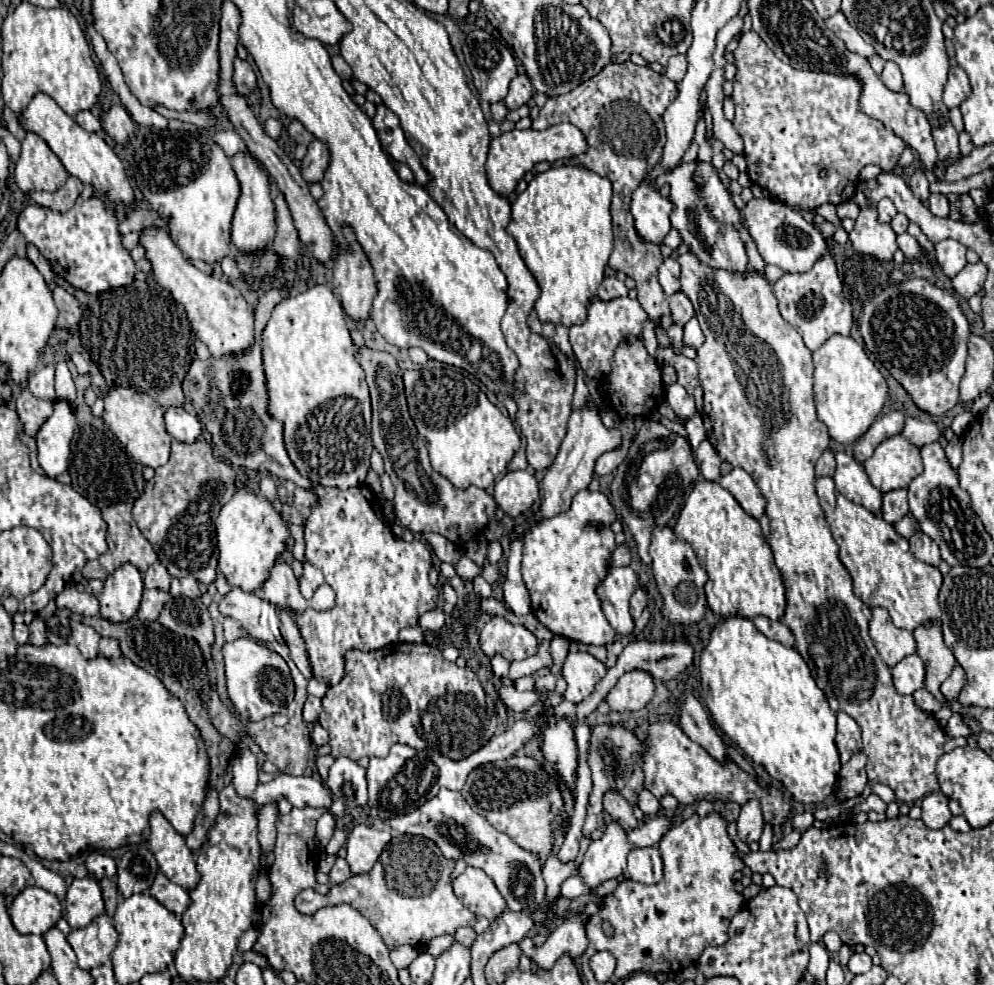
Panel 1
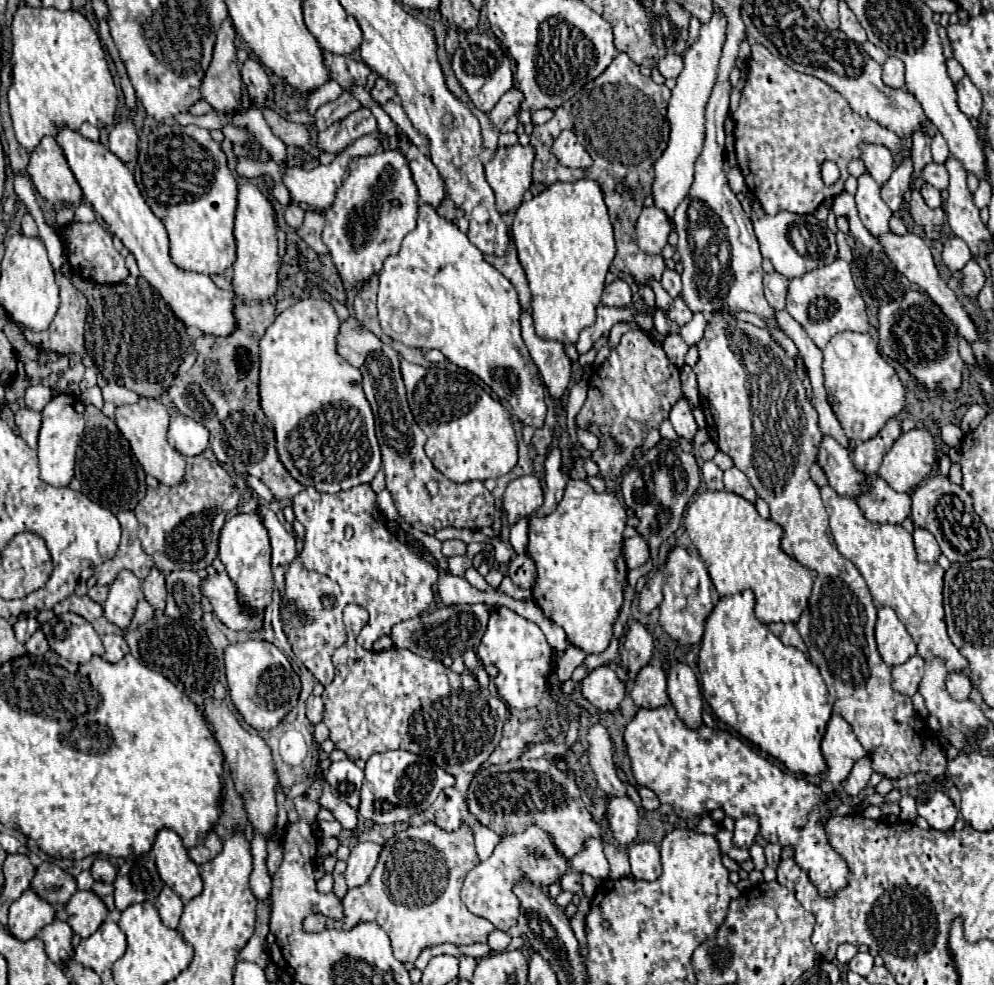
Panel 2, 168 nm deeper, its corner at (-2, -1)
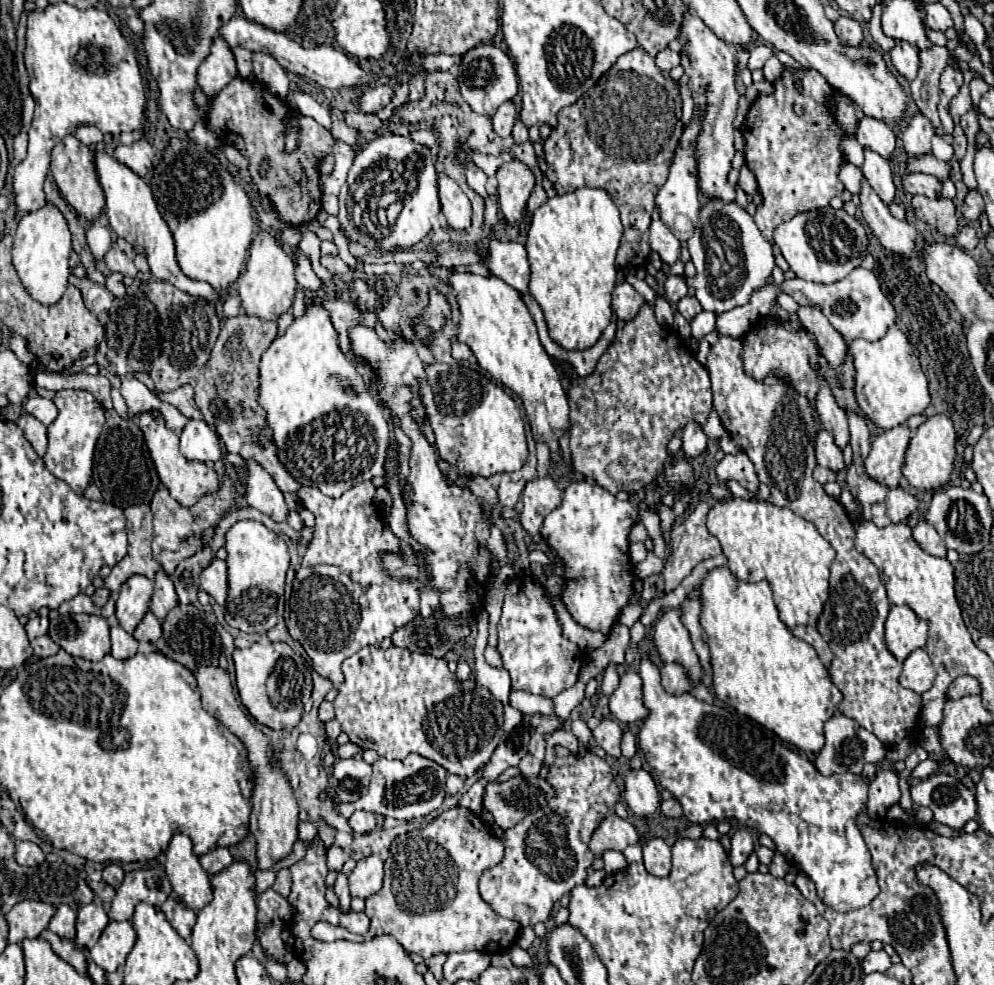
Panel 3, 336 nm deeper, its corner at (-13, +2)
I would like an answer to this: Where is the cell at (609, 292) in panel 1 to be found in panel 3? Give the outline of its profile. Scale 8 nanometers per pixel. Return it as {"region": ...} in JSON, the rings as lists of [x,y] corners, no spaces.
{"region":[[[619,283],[613,291],[613,311],[621,321],[631,321],[643,303],[643,297],[629,283]]]}

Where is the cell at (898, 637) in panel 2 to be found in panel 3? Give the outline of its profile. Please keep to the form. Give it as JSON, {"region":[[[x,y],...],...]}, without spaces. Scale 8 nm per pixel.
{"region":[[[893,605],[885,621],[885,641],[897,661],[905,661],[915,649],[925,647],[927,621],[919,619],[911,607]]]}

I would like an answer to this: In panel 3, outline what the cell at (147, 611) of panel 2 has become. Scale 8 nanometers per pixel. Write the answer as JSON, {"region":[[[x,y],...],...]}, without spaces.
{"region":[[[151,611],[143,617],[143,621],[133,631],[133,637],[141,643],[153,643],[155,639],[159,639],[159,635],[161,635],[161,625]]]}

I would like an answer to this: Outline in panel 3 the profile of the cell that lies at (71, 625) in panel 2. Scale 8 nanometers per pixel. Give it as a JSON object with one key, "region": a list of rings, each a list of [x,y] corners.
{"region":[[[63,615],[51,619],[49,637],[71,657],[101,661],[111,651],[109,625],[99,615]]]}

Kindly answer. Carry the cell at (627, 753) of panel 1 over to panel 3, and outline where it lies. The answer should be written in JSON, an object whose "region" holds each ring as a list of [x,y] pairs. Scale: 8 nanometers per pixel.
{"region":[[[607,851],[603,853],[603,863],[605,863],[605,873],[615,873],[627,867],[627,859],[619,851]]]}

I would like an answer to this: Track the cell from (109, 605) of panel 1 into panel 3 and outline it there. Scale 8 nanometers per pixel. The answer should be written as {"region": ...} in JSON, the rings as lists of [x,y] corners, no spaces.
{"region":[[[133,575],[123,583],[117,597],[117,619],[127,633],[133,633],[139,621],[149,611],[151,593],[153,583],[143,575]]]}

